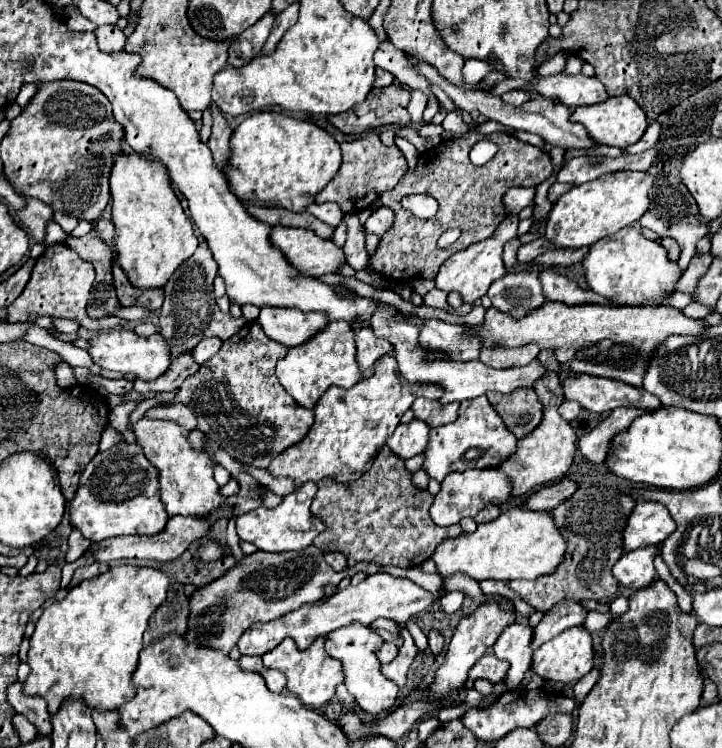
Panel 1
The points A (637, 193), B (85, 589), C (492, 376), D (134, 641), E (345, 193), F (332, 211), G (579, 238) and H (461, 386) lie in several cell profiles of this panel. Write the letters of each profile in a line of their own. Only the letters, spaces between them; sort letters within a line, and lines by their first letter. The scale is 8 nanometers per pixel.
A G
B D
C H
E
F

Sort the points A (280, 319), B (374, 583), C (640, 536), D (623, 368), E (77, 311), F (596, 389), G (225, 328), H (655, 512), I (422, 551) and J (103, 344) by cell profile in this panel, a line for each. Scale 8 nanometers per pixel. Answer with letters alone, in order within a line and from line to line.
A
B
C H
D
E
F
G
I
J

